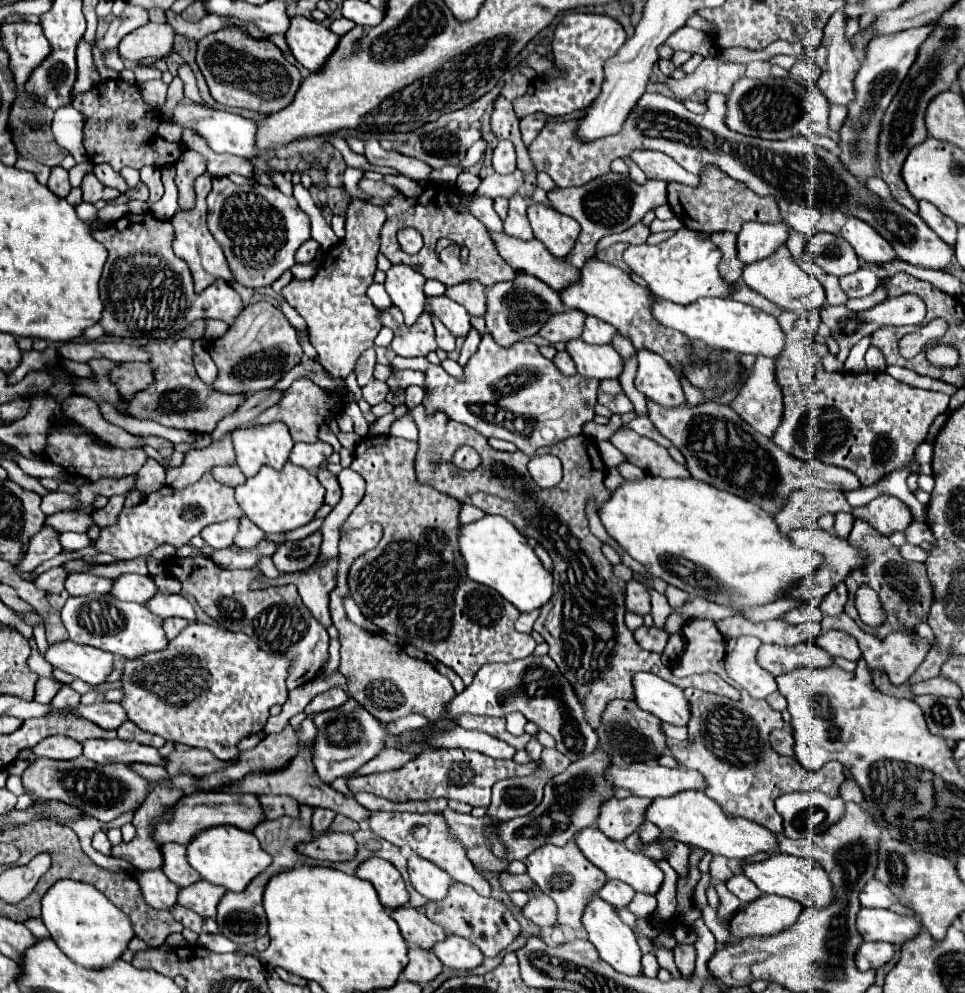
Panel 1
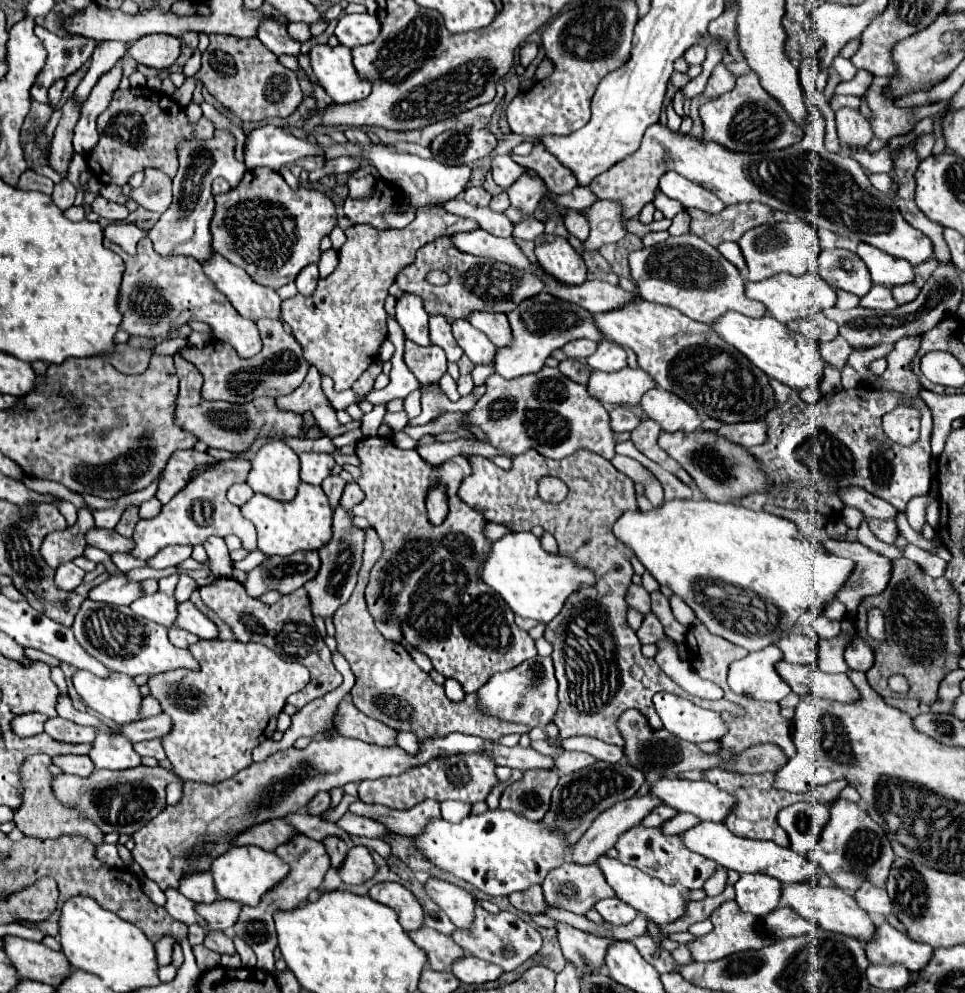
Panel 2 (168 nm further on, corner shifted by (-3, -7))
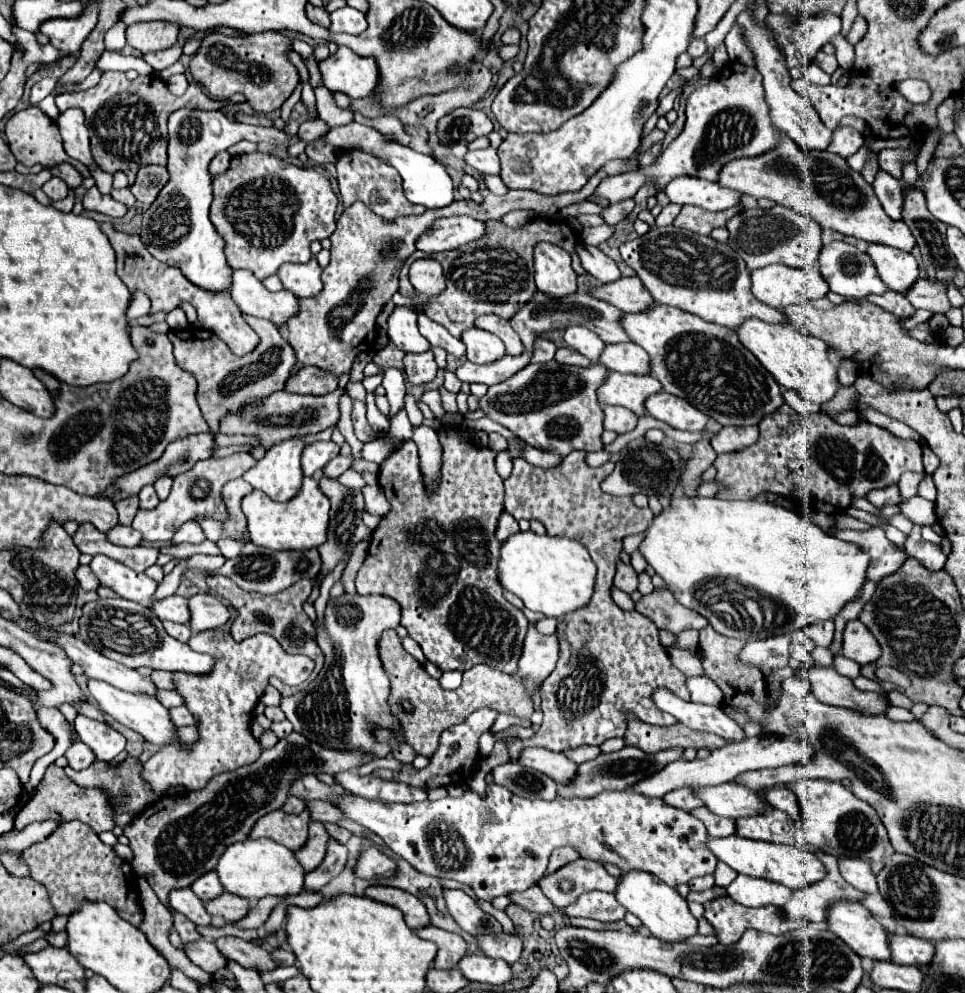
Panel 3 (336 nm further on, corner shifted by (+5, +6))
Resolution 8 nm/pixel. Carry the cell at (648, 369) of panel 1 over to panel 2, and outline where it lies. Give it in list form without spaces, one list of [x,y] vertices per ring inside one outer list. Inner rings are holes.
[[[660,386],[648,390],[640,406],[648,414],[648,418],[658,422],[666,432],[694,432],[700,428],[696,410],[682,398],[668,394],[668,390],[660,390]]]

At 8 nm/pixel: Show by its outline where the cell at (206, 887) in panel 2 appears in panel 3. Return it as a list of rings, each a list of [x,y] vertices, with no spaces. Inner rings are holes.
[[[210,871],[206,875],[202,875],[192,887],[190,887],[202,901],[210,901],[218,895],[224,893],[224,887],[220,885],[220,879],[216,877],[216,871]]]

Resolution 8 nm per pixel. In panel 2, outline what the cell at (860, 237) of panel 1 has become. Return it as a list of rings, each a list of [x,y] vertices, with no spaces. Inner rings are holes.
[[[858,242],[856,254],[864,260],[872,274],[872,282],[884,284],[884,286],[896,286],[896,284],[908,284],[914,278],[914,268],[906,260],[898,260],[890,254],[884,254],[876,250],[874,246],[868,246],[864,242]]]

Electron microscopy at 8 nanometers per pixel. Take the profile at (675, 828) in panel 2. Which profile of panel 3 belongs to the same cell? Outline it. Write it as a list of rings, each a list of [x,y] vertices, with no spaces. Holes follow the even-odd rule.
[[[698,807],[698,809],[694,809],[692,815],[698,817],[698,819],[706,825],[708,835],[712,835],[712,837],[728,837],[728,835],[734,835],[734,833],[736,833],[734,819],[718,817],[718,815],[714,815],[712,811],[708,811],[706,807]]]

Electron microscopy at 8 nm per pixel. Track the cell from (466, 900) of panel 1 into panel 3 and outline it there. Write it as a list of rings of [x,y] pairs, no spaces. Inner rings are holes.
[[[518,933],[514,935],[480,935],[476,937],[478,945],[482,947],[482,953],[492,959],[504,959],[506,963],[516,963],[522,953],[522,937]]]

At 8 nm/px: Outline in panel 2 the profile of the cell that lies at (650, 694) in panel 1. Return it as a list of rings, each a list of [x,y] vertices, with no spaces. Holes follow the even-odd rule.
[[[658,692],[654,696],[654,708],[664,728],[688,742],[720,740],[726,734],[726,726],[718,712],[704,710],[676,694]]]

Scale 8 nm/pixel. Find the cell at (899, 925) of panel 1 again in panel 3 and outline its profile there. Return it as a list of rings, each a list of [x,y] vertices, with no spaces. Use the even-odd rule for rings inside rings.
[[[890,935],[892,961],[898,965],[930,965],[936,945],[912,935]]]

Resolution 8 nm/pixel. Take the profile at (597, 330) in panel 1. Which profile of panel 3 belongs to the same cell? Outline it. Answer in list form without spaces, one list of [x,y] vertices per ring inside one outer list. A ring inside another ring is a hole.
[[[616,343],[606,345],[600,355],[600,363],[610,371],[628,373],[628,375],[648,375],[650,373],[650,357],[636,343]]]

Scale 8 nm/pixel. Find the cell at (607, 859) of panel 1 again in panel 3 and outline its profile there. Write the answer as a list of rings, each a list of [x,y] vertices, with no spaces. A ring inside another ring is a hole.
[[[644,871],[624,873],[618,883],[618,889],[616,889],[616,899],[642,921],[642,925],[650,931],[652,937],[656,937],[664,943],[684,941],[698,933],[698,921],[690,913],[686,899],[680,897],[680,893],[674,887],[664,885],[650,873],[644,873]]]

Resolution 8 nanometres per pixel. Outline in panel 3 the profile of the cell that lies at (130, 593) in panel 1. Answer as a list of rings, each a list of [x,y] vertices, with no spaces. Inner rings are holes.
[[[172,595],[168,599],[162,599],[162,601],[156,601],[154,603],[154,613],[164,621],[176,621],[176,623],[184,623],[188,625],[190,623],[190,609],[188,609],[188,601],[184,597],[178,597],[178,595]]]

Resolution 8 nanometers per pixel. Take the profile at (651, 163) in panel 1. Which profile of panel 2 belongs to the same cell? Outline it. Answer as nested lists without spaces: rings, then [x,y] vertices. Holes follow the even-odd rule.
[[[664,172],[660,176],[660,184],[658,188],[668,196],[674,198],[678,202],[682,202],[684,208],[700,208],[704,212],[716,214],[720,210],[724,210],[724,204],[708,190],[704,190],[702,186],[696,186],[694,182],[690,182],[688,178],[674,174],[674,172]]]

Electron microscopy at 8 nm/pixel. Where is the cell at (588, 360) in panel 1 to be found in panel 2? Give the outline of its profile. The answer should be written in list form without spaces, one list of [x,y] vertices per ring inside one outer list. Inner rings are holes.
[[[624,368],[624,370],[618,370],[618,372],[602,372],[602,370],[592,370],[590,378],[588,378],[588,394],[592,394],[594,398],[598,398],[602,404],[638,404],[642,394],[650,388],[654,388],[656,382],[644,374],[644,370],[634,370],[634,368]]]

